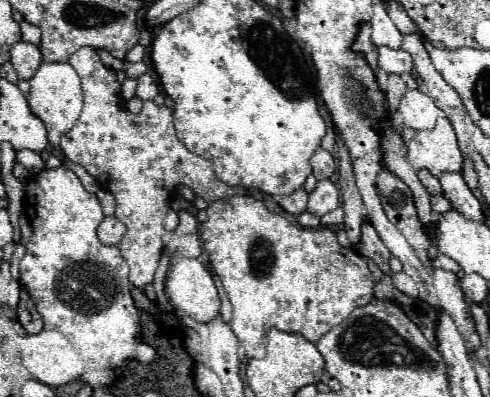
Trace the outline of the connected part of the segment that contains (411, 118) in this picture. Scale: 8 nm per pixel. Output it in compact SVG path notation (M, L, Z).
M407 90L401 98L399 114L403 118L403 124L413 130L431 130L441 118L447 118L447 112L437 108L437 104L423 94L421 90Z

